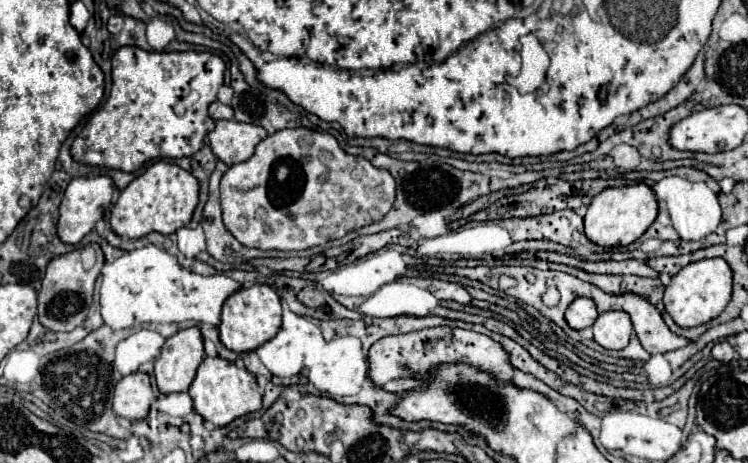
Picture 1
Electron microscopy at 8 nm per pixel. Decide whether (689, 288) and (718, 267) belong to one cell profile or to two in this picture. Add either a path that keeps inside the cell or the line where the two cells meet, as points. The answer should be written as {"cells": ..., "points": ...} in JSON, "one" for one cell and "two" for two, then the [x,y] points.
{"cells":"one","points":[[703,277]]}

